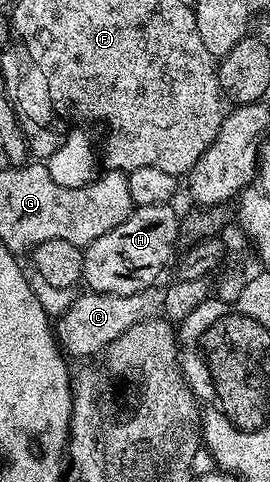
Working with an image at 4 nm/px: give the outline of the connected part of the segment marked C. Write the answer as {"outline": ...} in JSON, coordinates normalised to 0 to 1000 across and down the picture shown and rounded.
{"outline":[[[648,581],[630,595],[567,591],[489,612],[400,612],[330,604],[285,610],[252,645],[204,664],[204,699],[219,722],[256,741],[326,741],[389,726],[441,695],[504,670],[619,662],[670,670],[722,643],[726,629],[704,624],[711,587],[696,581]]]}

